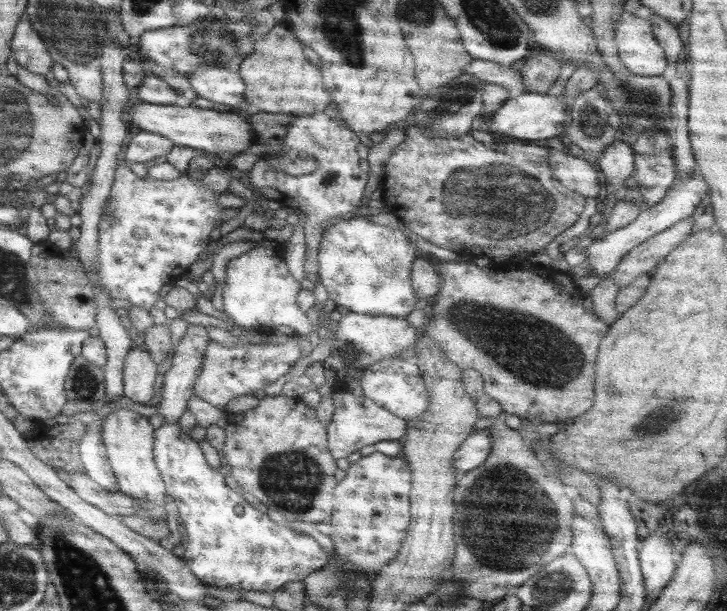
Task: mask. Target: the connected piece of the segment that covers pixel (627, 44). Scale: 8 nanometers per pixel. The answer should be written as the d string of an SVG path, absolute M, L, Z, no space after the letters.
M622 11L615 22L619 59L635 77L659 76L666 70L664 49L655 37L650 19Z

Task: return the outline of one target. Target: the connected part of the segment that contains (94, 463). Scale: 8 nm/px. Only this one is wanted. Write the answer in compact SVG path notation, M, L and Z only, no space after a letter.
M103 420L87 426L86 434L79 440L79 453L83 472L108 492L118 491L118 479L107 459L106 447L102 443Z

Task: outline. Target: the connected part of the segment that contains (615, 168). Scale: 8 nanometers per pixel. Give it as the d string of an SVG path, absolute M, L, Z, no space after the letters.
M621 135L607 146L598 160L600 173L607 180L611 188L624 180L634 177L636 154L627 143L624 143Z

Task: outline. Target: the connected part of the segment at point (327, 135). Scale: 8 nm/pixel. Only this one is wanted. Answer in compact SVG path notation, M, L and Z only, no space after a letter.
M322 112L308 116L296 117L287 128L287 135L282 140L283 150L306 151L315 158L318 166L314 172L306 176L288 176L288 180L280 178L280 188L254 188L262 201L267 199L280 203L280 206L293 208L298 213L306 214L304 222L305 244L305 272L316 274L319 272L318 253L322 235L328 224L326 221L338 220L344 214L352 212L358 207L364 197L368 174L360 169L360 158L356 147L360 143L358 135L340 125L340 120L332 119Z

